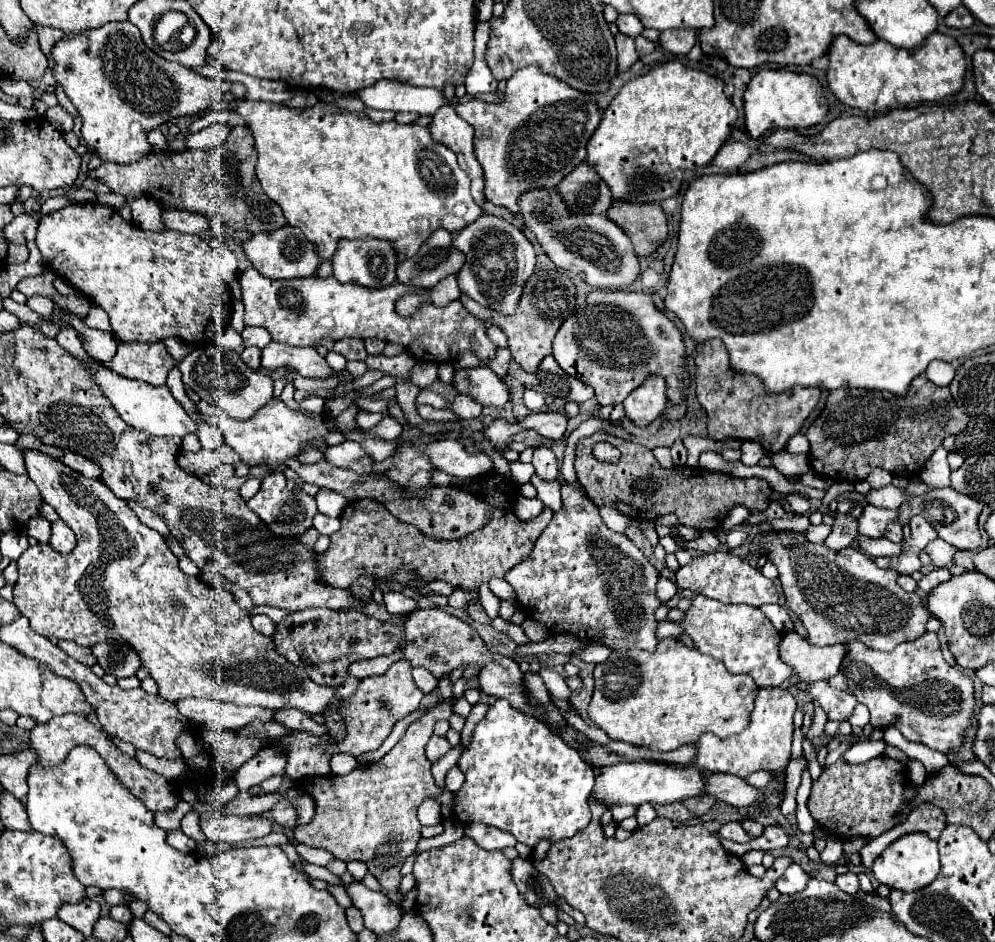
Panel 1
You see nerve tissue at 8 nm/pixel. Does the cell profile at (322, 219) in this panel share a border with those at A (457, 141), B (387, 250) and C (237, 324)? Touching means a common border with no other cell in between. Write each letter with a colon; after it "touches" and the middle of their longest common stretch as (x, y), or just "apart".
A: touches (458, 165)
B: touches (367, 237)
C: apart

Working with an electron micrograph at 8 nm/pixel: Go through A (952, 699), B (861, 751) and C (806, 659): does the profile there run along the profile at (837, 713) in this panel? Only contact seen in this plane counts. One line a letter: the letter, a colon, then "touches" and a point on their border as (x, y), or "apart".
A: touches (842, 691)
B: apart
C: touches (811, 681)

